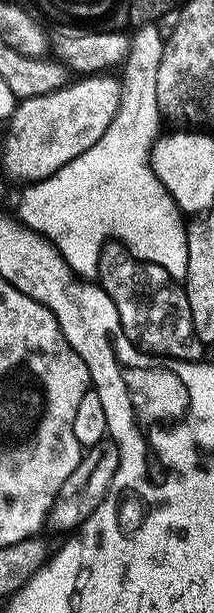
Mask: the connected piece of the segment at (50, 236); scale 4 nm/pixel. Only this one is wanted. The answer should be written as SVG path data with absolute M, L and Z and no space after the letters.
M155 23L135 27L129 38L129 53L121 64L119 108L109 129L101 133L101 141L93 149L85 149L81 157L73 157L48 179L24 186L17 215L59 250L76 275L88 281L98 276L99 252L110 239L123 243L136 258L161 265L169 277L183 281L189 268L188 224L150 164L152 148L161 134L157 69L164 41Z

